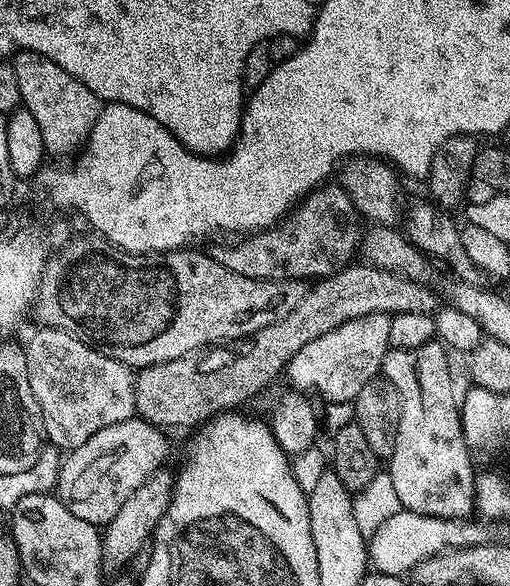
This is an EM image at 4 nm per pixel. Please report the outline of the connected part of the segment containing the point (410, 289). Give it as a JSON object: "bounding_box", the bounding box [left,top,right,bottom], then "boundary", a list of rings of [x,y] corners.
{"bounding_box":[135,262,437,430],"boundary":[[[352,262],[347,267],[342,268],[339,272],[335,272],[332,276],[324,276],[322,280],[312,283],[307,289],[307,293],[301,298],[301,302],[297,302],[297,306],[293,306],[293,310],[289,310],[289,314],[285,318],[281,318],[277,322],[273,322],[269,326],[265,326],[261,330],[257,330],[255,335],[248,336],[242,340],[232,340],[224,343],[222,346],[211,346],[206,350],[200,351],[198,354],[182,356],[176,360],[169,362],[161,362],[160,364],[150,364],[148,368],[141,368],[135,372],[135,411],[138,419],[146,420],[148,424],[154,424],[160,430],[168,430],[167,428],[191,428],[202,425],[204,422],[212,419],[216,414],[224,413],[226,410],[235,410],[238,404],[243,404],[246,400],[251,400],[258,394],[262,388],[267,388],[274,382],[278,376],[286,369],[288,362],[293,358],[293,354],[297,354],[297,350],[301,350],[301,346],[305,346],[308,342],[313,342],[313,338],[321,338],[321,334],[329,334],[329,330],[333,330],[337,326],[341,326],[345,322],[349,322],[353,318],[359,318],[365,314],[373,312],[385,312],[394,314],[396,312],[408,312],[409,314],[428,314],[434,313],[435,296],[437,300],[437,292],[434,287],[424,286],[413,282],[409,278],[405,278],[398,272],[390,272],[384,268],[374,268],[372,264],[366,262]]]}

